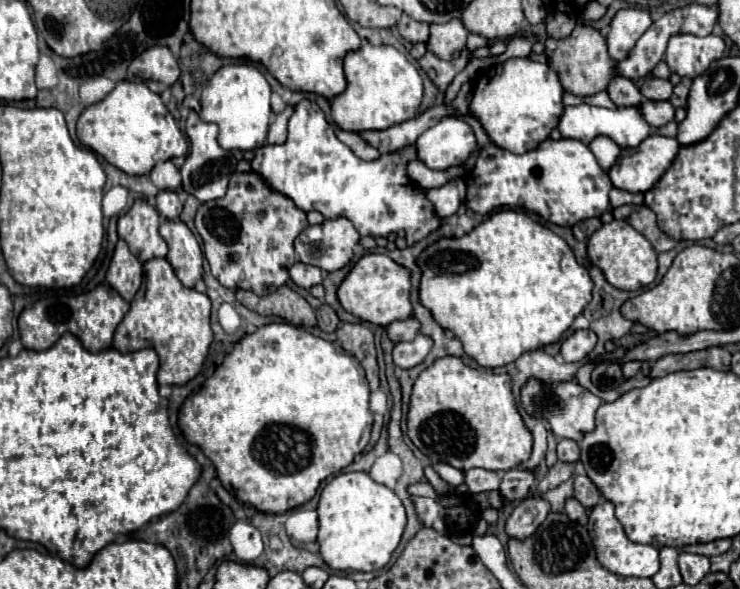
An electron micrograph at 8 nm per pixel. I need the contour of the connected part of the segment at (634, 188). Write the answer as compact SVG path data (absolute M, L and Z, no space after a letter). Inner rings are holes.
M650 135L628 157L622 157L618 167L614 165L608 175L612 185L630 193L648 191L670 167L680 143L672 137Z

